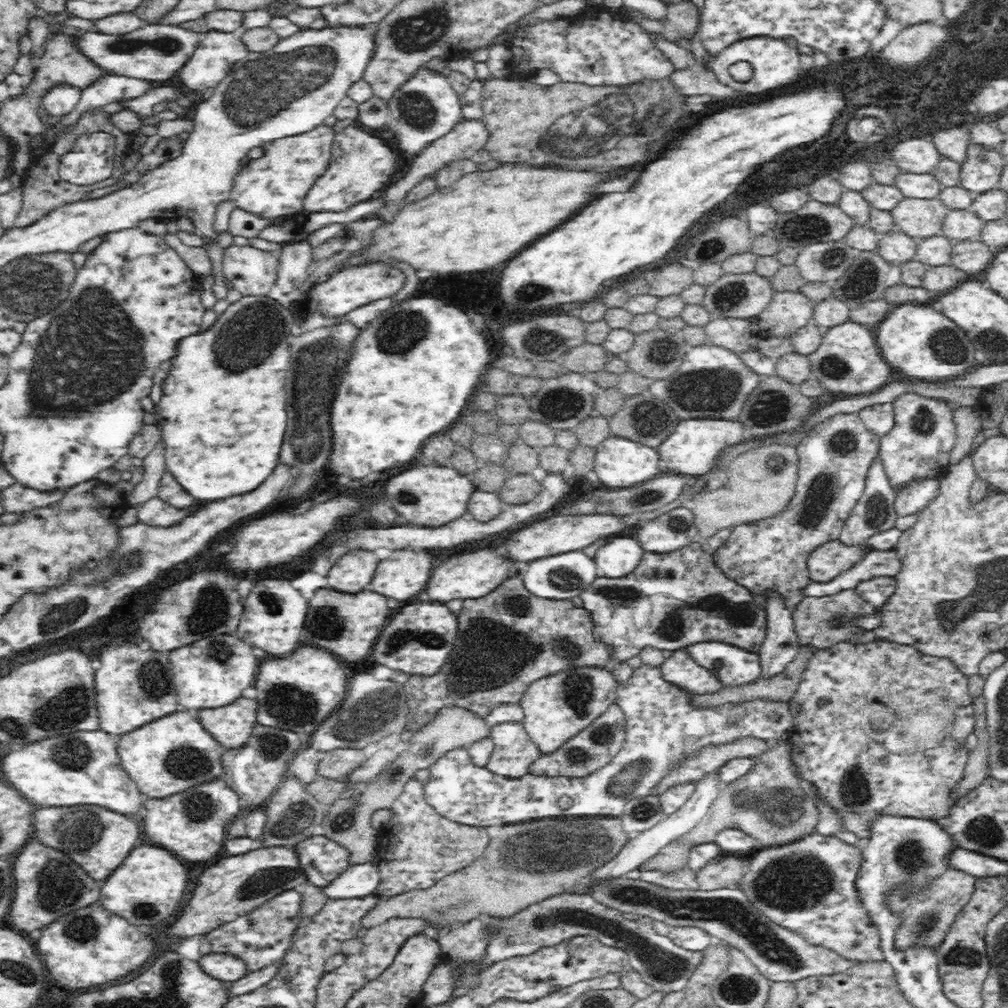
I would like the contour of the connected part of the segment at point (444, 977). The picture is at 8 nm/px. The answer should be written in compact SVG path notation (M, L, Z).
M438 964L436 972L428 977L427 983L421 988L423 997L423 1007L434 1007L444 1005L449 1002L452 989L453 968L449 964Z

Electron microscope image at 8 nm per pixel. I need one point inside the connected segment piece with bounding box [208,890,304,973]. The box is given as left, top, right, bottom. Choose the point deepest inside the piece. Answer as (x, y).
(261, 938)

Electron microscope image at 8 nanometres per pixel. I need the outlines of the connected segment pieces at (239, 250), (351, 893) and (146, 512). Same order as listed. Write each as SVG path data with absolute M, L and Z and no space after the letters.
M230 245L223 250L223 274L242 296L268 296L278 278L277 253L251 245Z
M376 862L352 865L342 876L322 889L329 898L349 899L374 895L381 876Z
M157 496L137 506L137 511L139 522L153 528L178 526L186 516L190 516L190 514L180 512L177 508L166 504Z

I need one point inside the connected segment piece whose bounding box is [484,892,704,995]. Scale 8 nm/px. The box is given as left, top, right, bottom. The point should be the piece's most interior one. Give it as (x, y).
(662, 964)

